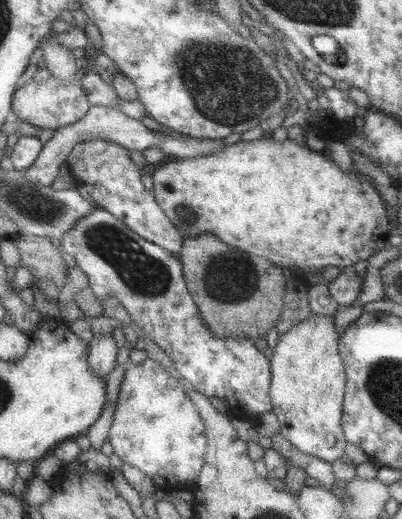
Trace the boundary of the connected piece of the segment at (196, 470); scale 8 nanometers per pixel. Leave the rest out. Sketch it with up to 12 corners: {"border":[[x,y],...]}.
{"border":[[160,361],[129,363],[108,438],[160,494],[188,496],[204,422]]}

